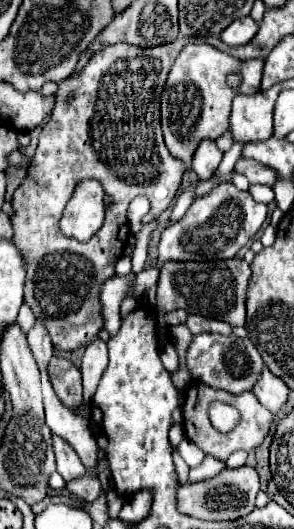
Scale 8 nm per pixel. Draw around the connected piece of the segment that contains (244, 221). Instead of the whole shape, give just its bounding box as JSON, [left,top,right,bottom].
[157,182,267,266]

